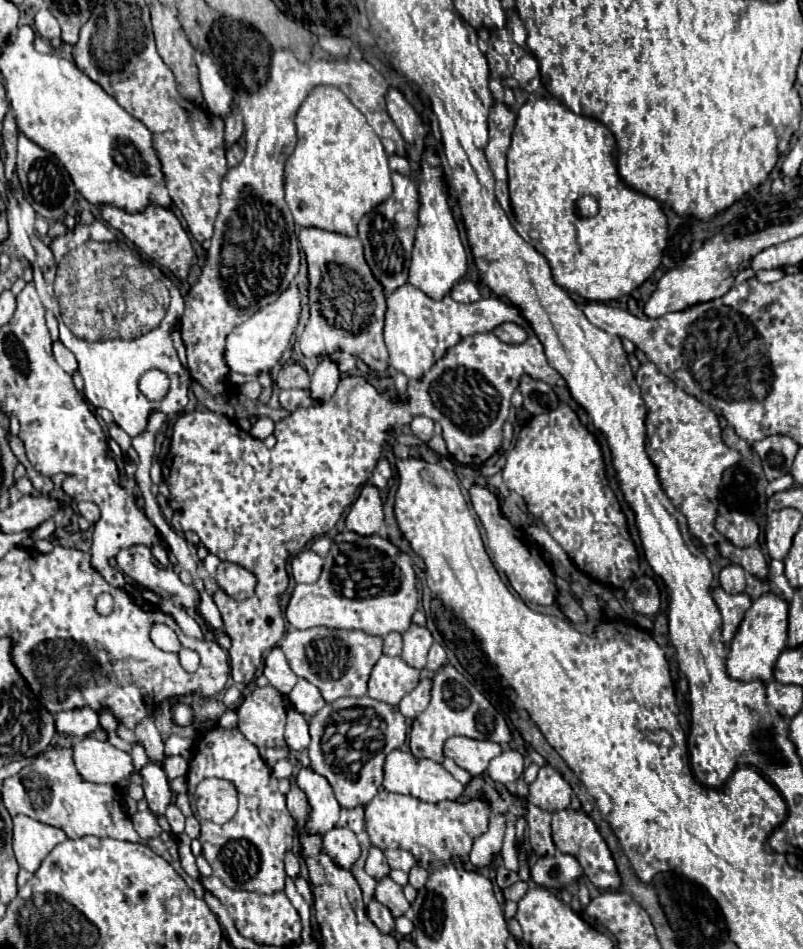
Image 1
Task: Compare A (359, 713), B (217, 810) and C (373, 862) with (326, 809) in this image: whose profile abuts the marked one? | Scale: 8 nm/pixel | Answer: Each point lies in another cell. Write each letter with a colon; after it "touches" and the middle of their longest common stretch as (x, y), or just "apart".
A: touches (326, 782)
B: apart
C: apart

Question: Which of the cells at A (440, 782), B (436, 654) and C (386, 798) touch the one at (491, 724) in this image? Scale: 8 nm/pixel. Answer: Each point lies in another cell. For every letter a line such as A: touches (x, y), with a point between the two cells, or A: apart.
A: touches (425, 758)
B: touches (440, 667)
C: apart

